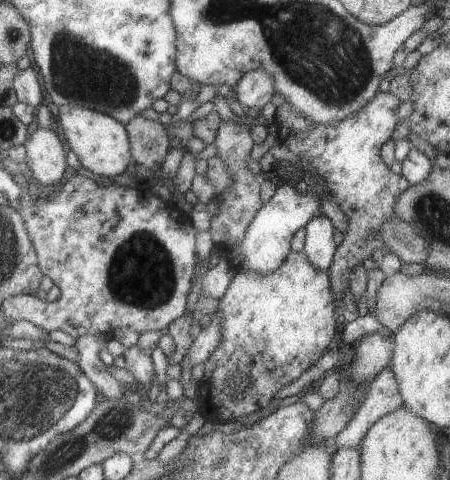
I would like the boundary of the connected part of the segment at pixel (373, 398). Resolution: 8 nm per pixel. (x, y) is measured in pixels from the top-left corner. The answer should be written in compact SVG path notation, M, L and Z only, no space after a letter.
M390 367L382 370L370 383L367 395L352 419L335 437L334 444L338 448L356 448L361 450L363 440L370 428L386 414L398 411L404 406L404 400Z

